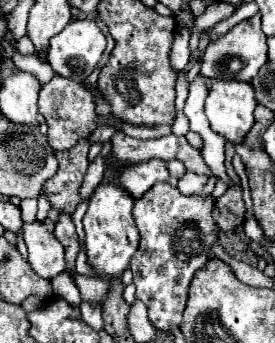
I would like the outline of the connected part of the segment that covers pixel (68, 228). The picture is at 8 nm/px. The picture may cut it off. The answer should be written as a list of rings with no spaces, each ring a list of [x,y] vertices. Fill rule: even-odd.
[[[60,212],[60,218],[56,222],[56,228],[54,228],[54,236],[58,238],[58,242],[64,246],[66,250],[66,272],[70,276],[70,272],[74,272],[76,268],[76,256],[78,252],[82,250],[80,242],[78,242],[78,236],[76,236],[76,228],[72,224],[72,216],[68,212]]]

